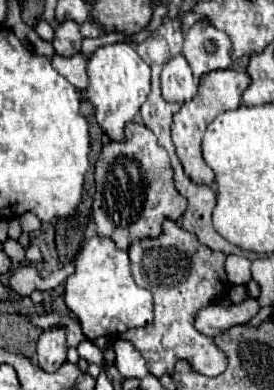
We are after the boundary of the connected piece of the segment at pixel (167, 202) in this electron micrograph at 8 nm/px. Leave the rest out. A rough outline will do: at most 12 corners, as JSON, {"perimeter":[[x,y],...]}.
{"perimeter":[[128,122],[96,162],[98,236],[128,250],[178,220],[168,154]]}

